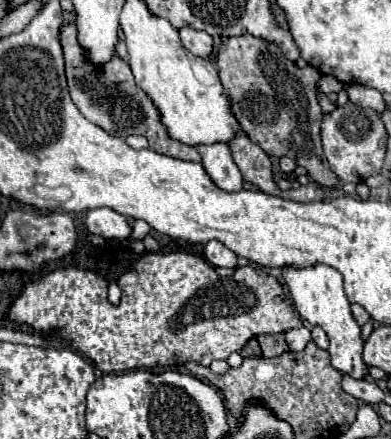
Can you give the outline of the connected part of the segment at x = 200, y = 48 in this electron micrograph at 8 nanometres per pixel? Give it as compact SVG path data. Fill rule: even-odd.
M179 28L179 36L183 46L193 54L201 58L209 58L213 52L213 38L207 32L199 32L193 28Z

